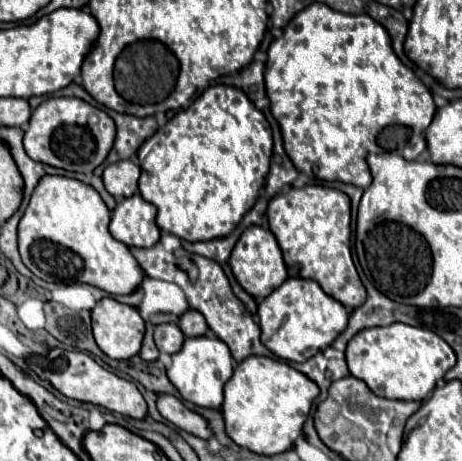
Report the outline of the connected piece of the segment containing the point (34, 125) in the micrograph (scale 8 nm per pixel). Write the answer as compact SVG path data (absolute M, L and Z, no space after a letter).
M60 96L44 100L32 112L28 130L24 134L24 150L36 162L64 168L68 172L92 174L94 168L98 168L106 160L114 138L116 126L104 110L90 106L80 98Z

